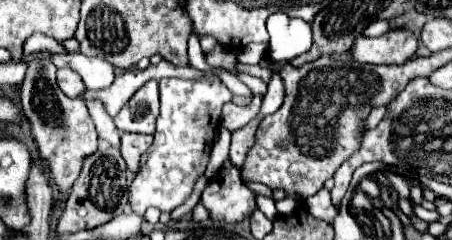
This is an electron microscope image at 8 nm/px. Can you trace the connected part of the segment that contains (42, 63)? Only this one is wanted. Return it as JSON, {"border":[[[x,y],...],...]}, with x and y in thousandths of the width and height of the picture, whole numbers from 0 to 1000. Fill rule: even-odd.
{"border":[[[88,213],[84,246],[62,254],[44,404],[53,479],[75,546],[84,646],[111,696],[111,738],[133,779],[133,796],[150,804],[177,729],[186,663],[217,621],[217,554],[199,496],[195,446],[181,413],[150,413],[133,379],[124,346],[124,271],[115,263],[106,213]]]}

